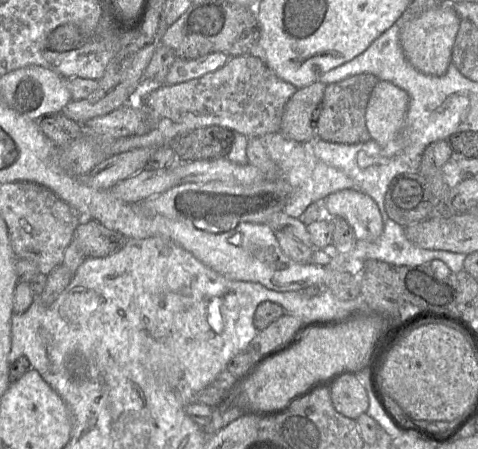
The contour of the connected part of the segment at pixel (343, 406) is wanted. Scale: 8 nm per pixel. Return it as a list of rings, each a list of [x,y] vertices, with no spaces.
[[[345,375],[330,387],[332,404],[340,414],[356,420],[369,407],[367,390],[361,376]]]

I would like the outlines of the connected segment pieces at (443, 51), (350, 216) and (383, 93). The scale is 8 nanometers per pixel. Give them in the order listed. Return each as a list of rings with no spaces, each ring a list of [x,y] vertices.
[[[452,4],[435,5],[407,22],[400,32],[400,43],[409,63],[418,71],[442,76],[452,63],[452,49],[461,24],[461,18]]]
[[[359,190],[334,192],[321,204],[326,217],[339,217],[348,222],[357,240],[376,241],[383,233],[384,223],[376,202]]]
[[[388,81],[376,84],[366,109],[366,126],[371,139],[381,148],[399,137],[408,106],[409,95],[405,90]]]

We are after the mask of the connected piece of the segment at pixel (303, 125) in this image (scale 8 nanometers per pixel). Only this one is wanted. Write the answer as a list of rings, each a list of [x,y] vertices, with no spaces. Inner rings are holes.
[[[314,82],[306,87],[297,89],[285,105],[279,133],[297,142],[313,142],[315,139],[319,139],[315,133],[313,114],[321,104],[325,88],[325,84]]]

